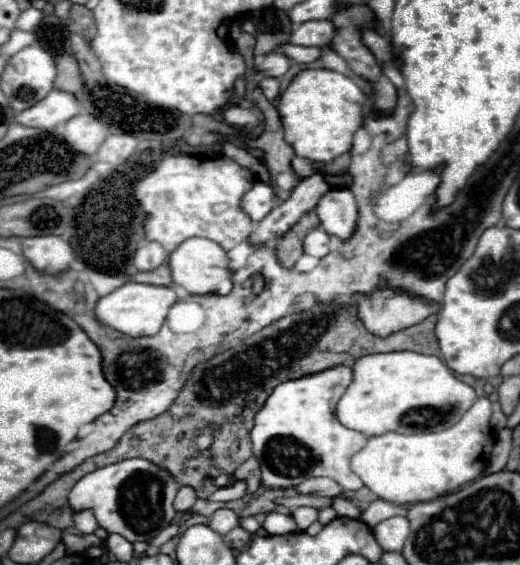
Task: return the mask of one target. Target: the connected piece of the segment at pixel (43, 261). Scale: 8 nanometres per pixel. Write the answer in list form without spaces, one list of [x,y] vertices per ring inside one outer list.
[[[57,235],[25,237],[23,255],[35,269],[47,271],[47,273],[65,271],[65,269],[69,269],[71,261],[75,259],[71,245]]]

